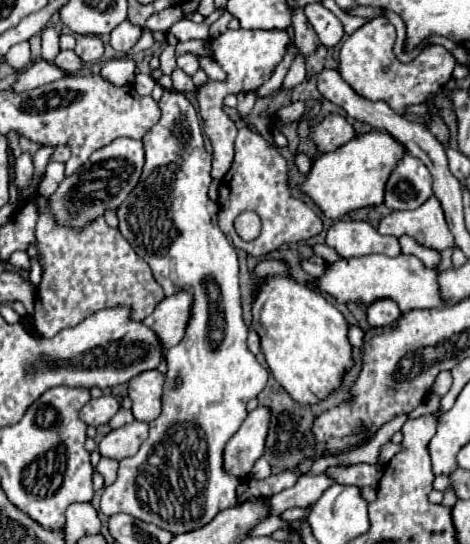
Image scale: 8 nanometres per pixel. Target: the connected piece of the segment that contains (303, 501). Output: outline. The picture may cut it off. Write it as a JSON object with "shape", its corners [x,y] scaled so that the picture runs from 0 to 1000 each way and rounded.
{"shape":[[[696,869],[679,873],[636,873],[632,888],[615,899],[602,899],[598,906],[577,914],[577,947],[598,947],[615,932],[657,932],[666,928],[696,895],[704,895],[713,884]]]}

